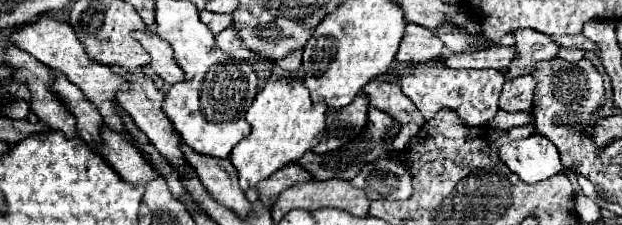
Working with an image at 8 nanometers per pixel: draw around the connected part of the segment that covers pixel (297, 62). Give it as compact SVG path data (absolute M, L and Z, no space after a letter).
M293 50L293 54L291 54L291 56L279 58L279 60L275 60L273 64L277 64L277 66L279 66L279 68L283 68L283 70L293 72L293 70L297 70L297 68L301 66L301 56L303 56L303 50Z

